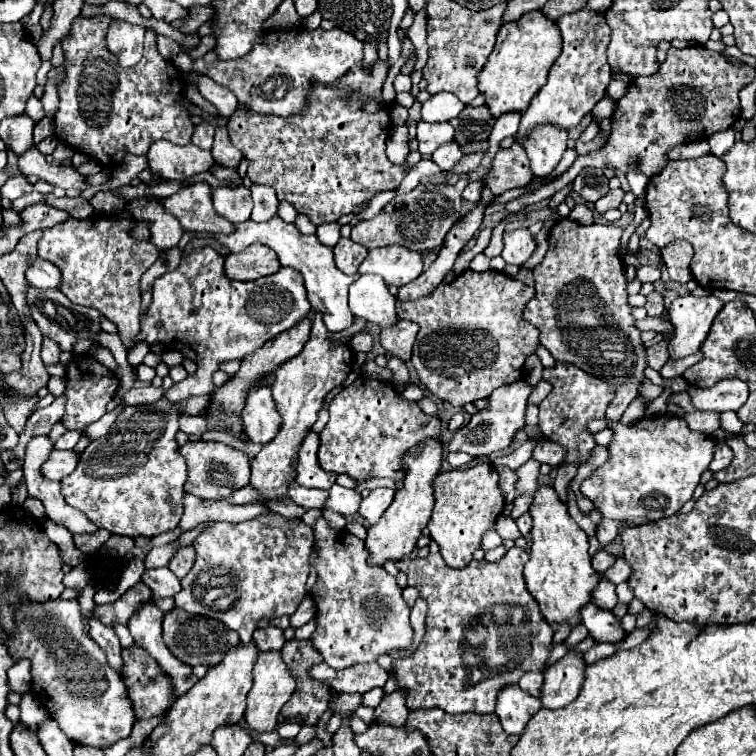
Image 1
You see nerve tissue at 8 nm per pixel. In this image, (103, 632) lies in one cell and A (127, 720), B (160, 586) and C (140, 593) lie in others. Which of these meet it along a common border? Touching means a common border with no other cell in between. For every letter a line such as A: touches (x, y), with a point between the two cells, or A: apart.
A: touches (105, 655)
B: apart
C: touches (101, 621)

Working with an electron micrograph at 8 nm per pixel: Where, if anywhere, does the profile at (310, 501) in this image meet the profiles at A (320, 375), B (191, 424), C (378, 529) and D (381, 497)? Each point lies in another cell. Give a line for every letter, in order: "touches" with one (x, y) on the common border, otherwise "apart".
A: touches (287, 487)
B: apart
C: apart
D: apart

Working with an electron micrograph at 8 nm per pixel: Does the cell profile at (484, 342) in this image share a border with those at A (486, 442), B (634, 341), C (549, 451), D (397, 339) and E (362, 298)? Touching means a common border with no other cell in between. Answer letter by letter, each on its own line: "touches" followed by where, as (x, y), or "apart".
A: touches (504, 384)
B: touches (527, 320)
C: apart
D: touches (415, 336)
E: touches (396, 310)

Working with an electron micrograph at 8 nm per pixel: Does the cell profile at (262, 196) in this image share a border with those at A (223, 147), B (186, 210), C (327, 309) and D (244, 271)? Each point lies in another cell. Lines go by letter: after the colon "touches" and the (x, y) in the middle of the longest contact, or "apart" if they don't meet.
A: apart
B: apart
C: touches (262, 220)
D: apart

